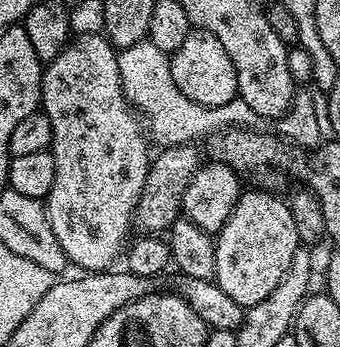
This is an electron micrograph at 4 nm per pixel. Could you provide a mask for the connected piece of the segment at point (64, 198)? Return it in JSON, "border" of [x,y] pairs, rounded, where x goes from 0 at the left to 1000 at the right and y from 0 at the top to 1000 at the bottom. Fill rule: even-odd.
{"border":[[[300,95],[224,101],[168,167],[135,182],[118,308],[144,340],[144,432],[165,481],[156,539],[132,579],[141,640],[212,764],[226,761],[256,784],[306,781],[371,712],[397,628],[403,571],[415,571],[450,450],[432,441],[438,392],[424,349],[365,280],[347,153]]]}

